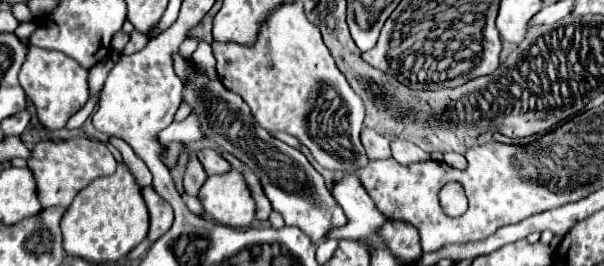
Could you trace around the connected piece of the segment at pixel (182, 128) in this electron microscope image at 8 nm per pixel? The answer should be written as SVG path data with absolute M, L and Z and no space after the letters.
M190 112L190 116L186 120L180 120L180 122L172 122L168 128L164 128L160 134L158 134L158 142L162 146L178 140L178 142L196 142L196 140L202 140L204 138L204 132L200 128L200 122L198 120L198 114L196 112Z

